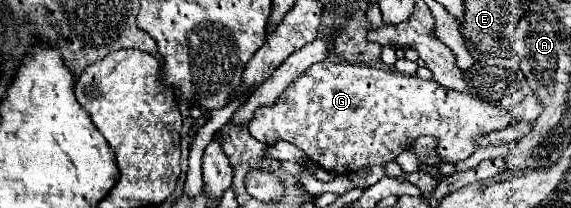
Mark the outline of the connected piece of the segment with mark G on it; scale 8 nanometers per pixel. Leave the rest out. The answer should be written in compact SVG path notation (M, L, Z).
M318 62L312 64L270 108L260 108L248 126L248 132L264 144L274 140L288 140L296 144L312 162L324 170L350 174L364 166L386 164L406 150L406 144L418 140L418 136L434 136L438 140L436 154L442 162L466 160L474 148L476 138L490 132L508 128L514 116L500 102L486 102L466 92L444 88L434 80L422 80L418 76L404 76L400 72L386 72L376 66L348 64L348 62Z

